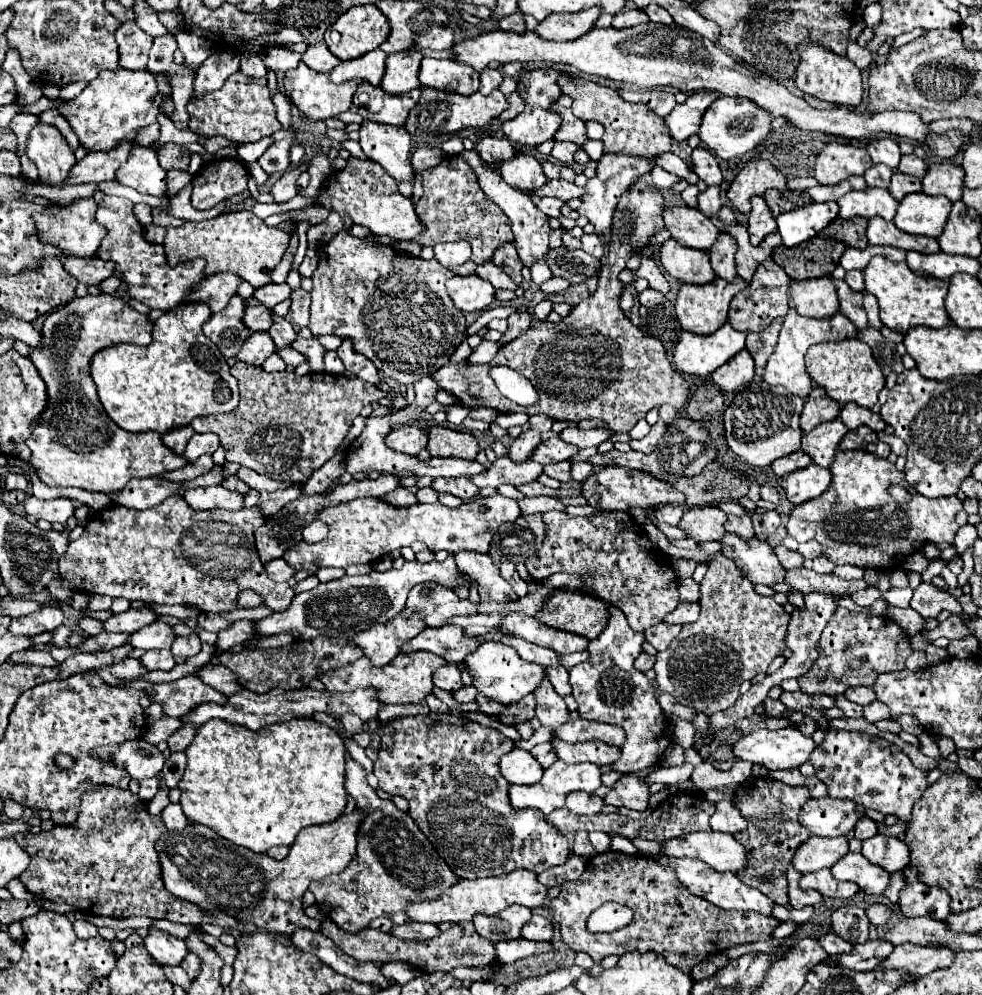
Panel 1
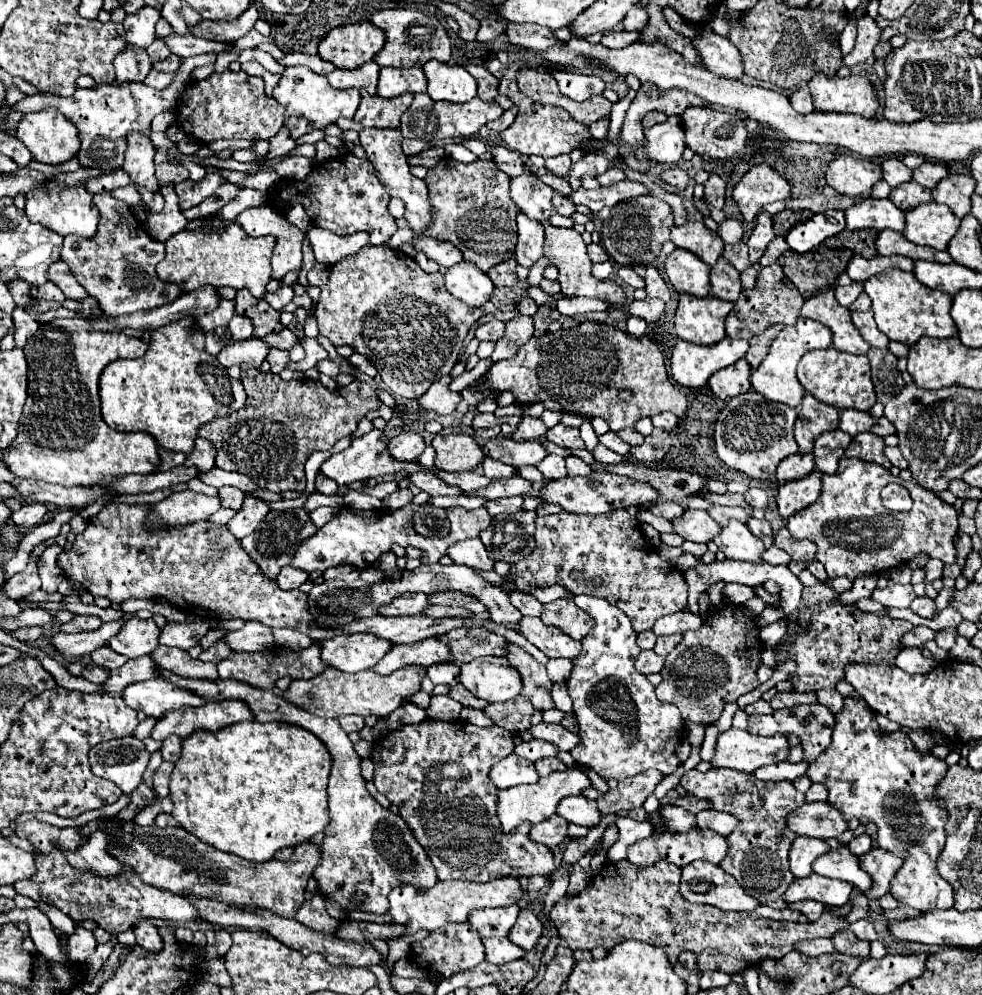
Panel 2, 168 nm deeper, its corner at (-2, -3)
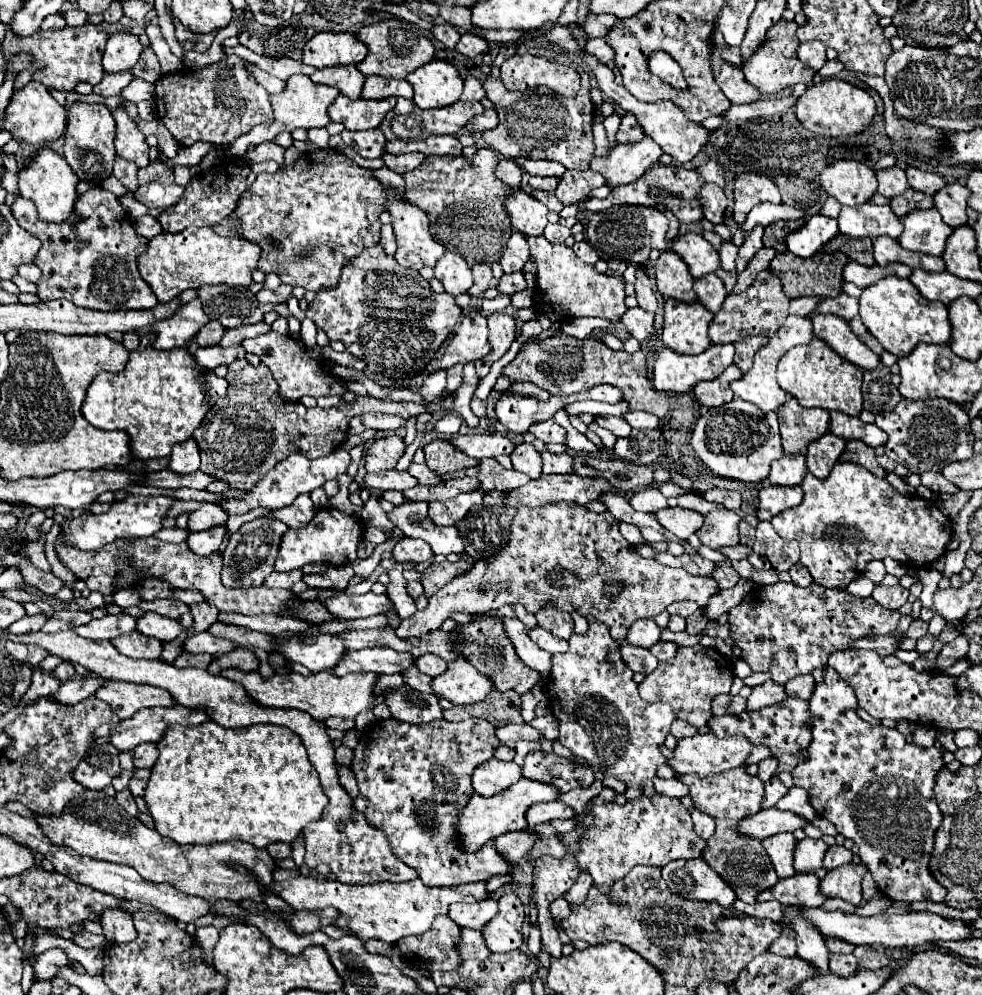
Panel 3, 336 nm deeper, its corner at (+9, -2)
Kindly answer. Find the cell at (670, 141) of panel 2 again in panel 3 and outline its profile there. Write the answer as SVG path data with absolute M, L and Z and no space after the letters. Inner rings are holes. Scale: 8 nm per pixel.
M646 136L636 144L618 144L606 158L592 158L590 168L606 176L606 184L614 188L616 184L638 180L638 176L652 168L660 156L662 148Z

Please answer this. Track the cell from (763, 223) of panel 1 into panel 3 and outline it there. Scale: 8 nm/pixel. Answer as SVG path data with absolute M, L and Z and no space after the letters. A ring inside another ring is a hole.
M756 226L746 238L744 238L744 244L740 246L738 250L738 258L736 258L736 270L742 272L748 264L748 260L762 248L762 232L764 228L762 226Z

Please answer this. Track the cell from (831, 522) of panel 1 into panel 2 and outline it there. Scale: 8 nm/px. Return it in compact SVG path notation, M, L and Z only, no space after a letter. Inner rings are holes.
M843 457L839 461L837 473L821 477L823 487L821 487L819 499L787 519L787 529L795 539L809 539L817 545L815 559L825 565L829 579L847 577L849 581L855 581L855 577L859 575L877 575L877 573L883 573L887 569L893 569L893 567L899 567L911 561L919 553L941 559L943 563L955 561L953 539L957 535L957 511L949 503L941 501L935 493L923 489L919 483L905 483L905 487L909 487L911 491L913 507L907 513L893 513L883 507L881 497L879 497L885 483L891 483L891 481L901 481L901 479L895 477L891 471L883 469L881 465Z

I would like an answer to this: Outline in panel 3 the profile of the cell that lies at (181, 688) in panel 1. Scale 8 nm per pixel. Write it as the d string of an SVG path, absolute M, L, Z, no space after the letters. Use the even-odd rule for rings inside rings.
M108 682L98 692L96 698L108 702L114 714L122 720L132 718L140 708L154 706L172 706L174 698L162 688L152 688L144 684L128 684L128 682Z

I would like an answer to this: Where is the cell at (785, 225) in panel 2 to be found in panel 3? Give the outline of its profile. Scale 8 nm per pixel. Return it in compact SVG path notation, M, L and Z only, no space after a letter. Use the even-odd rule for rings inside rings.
M786 220L786 222L776 222L764 228L764 246L772 246L778 252L786 250L784 244L784 236L788 236L788 232L794 232L796 228L800 228L804 224L804 220Z

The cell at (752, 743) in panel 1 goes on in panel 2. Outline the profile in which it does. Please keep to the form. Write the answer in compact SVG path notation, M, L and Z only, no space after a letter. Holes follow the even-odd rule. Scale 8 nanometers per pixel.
M729 729L717 737L715 753L711 757L713 769L735 769L753 773L761 765L785 761L789 755L787 737L761 737L741 729Z

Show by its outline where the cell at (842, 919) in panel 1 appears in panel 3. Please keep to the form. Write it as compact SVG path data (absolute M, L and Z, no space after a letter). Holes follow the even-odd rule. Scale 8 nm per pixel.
M830 954L830 970L838 976L848 976L858 968L852 954Z

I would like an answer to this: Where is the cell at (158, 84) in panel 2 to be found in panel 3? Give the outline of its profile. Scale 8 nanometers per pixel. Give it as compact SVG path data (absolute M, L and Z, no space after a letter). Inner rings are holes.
M134 77L130 84L123 88L121 96L137 104L140 101L154 99L155 87L152 83Z

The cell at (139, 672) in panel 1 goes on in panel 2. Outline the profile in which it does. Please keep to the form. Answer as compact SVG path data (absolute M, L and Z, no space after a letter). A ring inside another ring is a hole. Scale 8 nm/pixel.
M89 665L89 667L83 669L81 677L87 679L87 681L91 681L91 683L103 683L109 677L109 671L105 671L105 669L97 667L97 665Z

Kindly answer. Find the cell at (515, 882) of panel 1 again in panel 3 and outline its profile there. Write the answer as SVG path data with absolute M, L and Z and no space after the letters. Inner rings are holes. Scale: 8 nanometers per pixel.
M298 876L292 882L272 884L272 892L298 910L324 910L328 906L334 906L340 910L340 918L336 920L336 926L350 928L360 940L380 938L390 944L410 934L424 934L436 916L448 914L448 906L454 902L474 904L490 898L486 890L486 882L462 884L452 888L430 888L420 878L410 882L386 880L378 884L356 886L356 884L340 884L336 880L316 880L312 876L308 878Z

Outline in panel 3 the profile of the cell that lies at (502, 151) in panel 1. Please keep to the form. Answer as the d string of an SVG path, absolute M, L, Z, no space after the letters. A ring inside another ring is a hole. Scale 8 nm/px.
M502 158L496 166L496 176L508 184L510 188L518 188L520 186L520 176L522 176L522 168L512 160L512 158Z

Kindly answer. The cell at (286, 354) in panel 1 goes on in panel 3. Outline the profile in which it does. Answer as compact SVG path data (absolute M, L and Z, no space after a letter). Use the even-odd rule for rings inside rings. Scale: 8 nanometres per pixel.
M268 332L264 336L258 336L258 338L252 338L252 340L244 340L242 344L246 348L246 352L252 352L256 354L272 372L272 376L276 378L278 386L280 386L280 392L286 400L290 402L298 402L302 396L324 396L324 394L344 394L346 392L346 382L344 380L338 380L330 374L328 366L316 360L310 360L308 354L306 354L306 348L302 348L298 342L292 340L292 336L282 336L278 332Z

